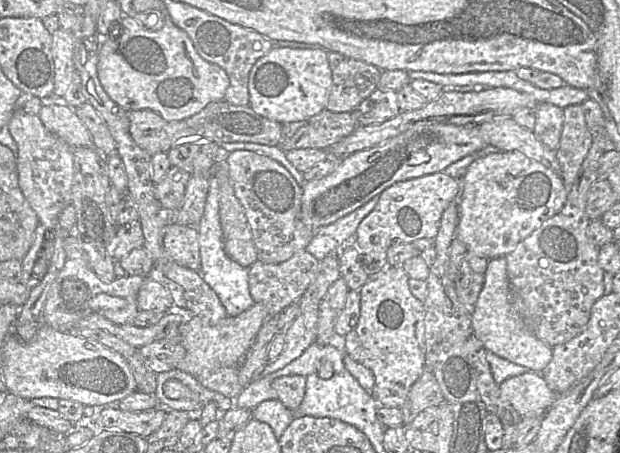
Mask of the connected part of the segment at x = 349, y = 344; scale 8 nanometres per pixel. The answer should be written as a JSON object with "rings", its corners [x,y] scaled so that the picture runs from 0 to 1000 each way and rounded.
{"rings":[[[624,587],[581,636],[581,698],[576,717],[555,742],[556,779],[600,819],[605,845],[597,865],[611,896],[647,901],[665,850],[685,810],[685,682],[684,669],[661,642],[661,611],[648,587]]]}

